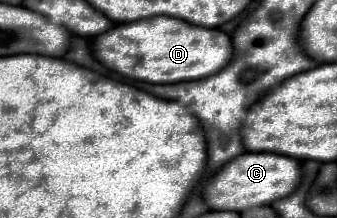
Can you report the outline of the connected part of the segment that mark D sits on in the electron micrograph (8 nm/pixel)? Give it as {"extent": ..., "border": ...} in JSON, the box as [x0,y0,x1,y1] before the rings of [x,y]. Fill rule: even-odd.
{"extent":[93,17,233,83],"border":[[[151,17],[123,23],[93,39],[95,57],[111,71],[147,83],[179,83],[207,79],[233,59],[233,41],[221,29],[203,29],[175,17]]]}

